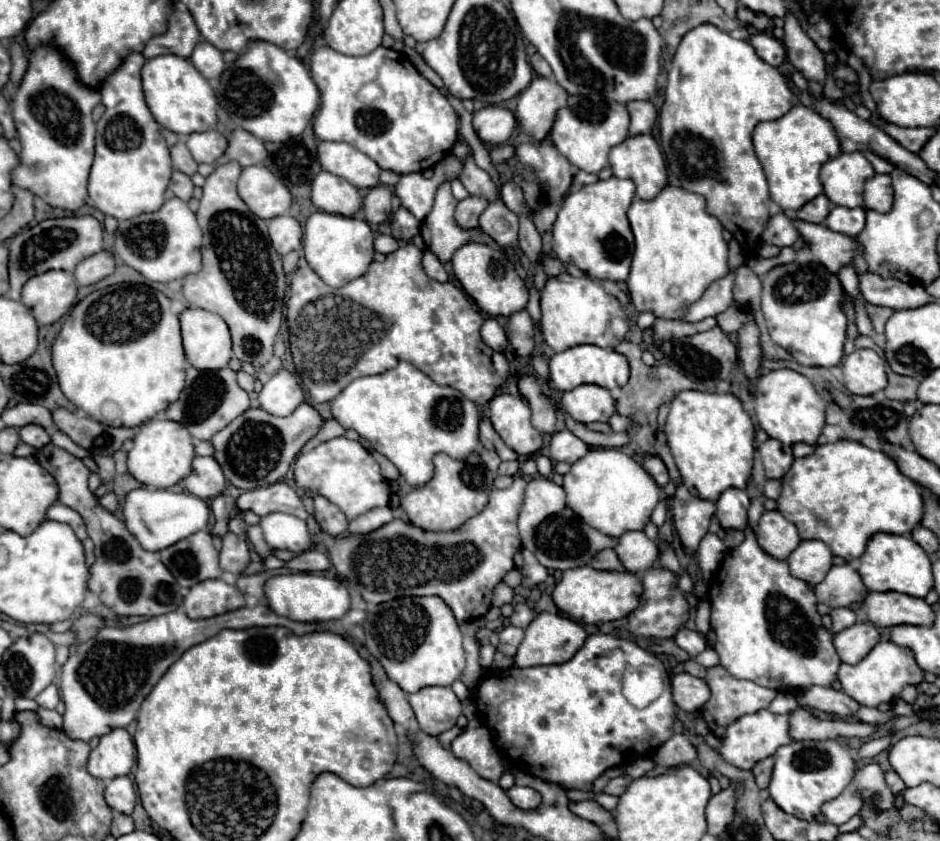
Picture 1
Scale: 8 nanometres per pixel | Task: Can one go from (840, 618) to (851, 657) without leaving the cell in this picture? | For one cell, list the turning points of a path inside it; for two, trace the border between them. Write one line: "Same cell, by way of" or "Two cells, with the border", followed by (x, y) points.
Two cells, with the border (834, 635), (842, 632), (842, 630), (846, 630), (846, 628), (850, 628), (850, 626), (854, 626), (859, 619)

